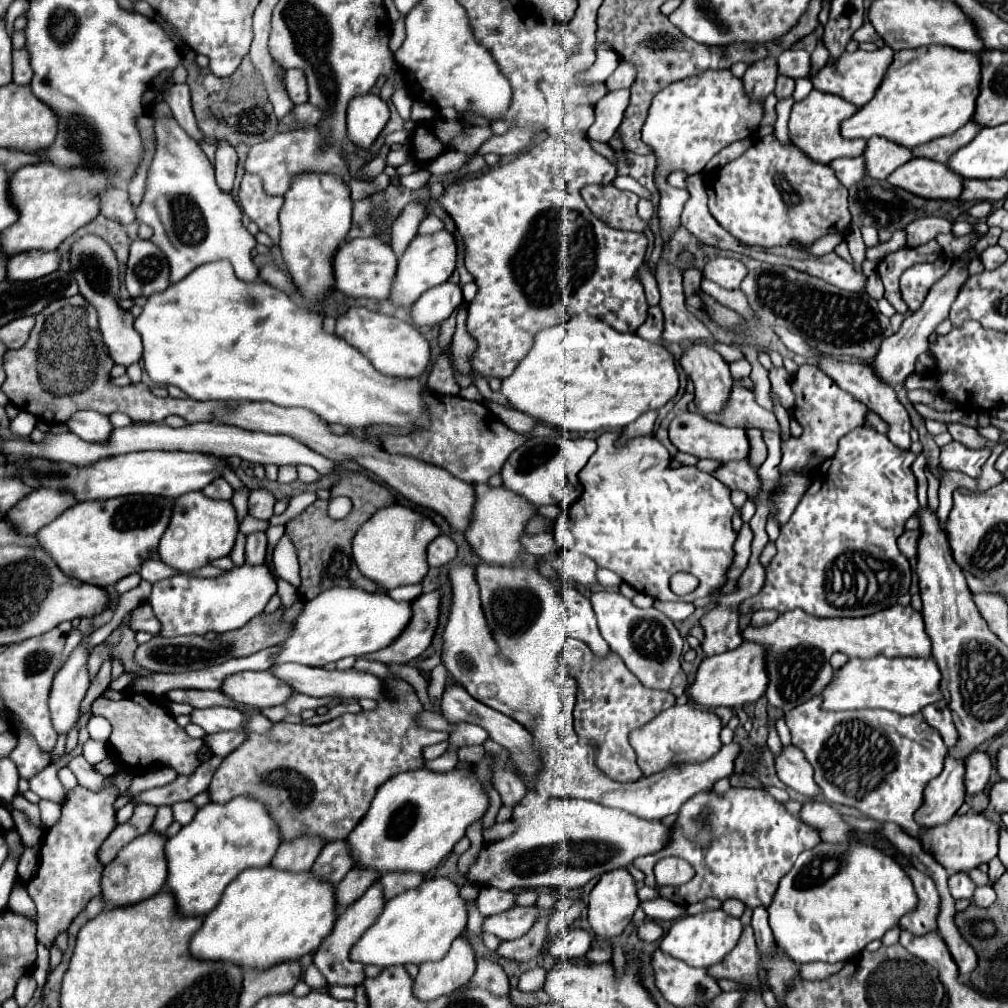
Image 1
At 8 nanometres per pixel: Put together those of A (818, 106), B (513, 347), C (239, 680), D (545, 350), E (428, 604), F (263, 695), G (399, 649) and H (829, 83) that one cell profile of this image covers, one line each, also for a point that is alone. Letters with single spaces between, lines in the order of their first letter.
A
B
C F
D
E G
H

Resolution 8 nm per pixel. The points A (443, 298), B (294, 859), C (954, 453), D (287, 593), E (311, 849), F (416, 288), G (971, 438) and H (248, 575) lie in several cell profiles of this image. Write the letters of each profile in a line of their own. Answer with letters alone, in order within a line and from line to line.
A
B E
C
D
F
G
H

